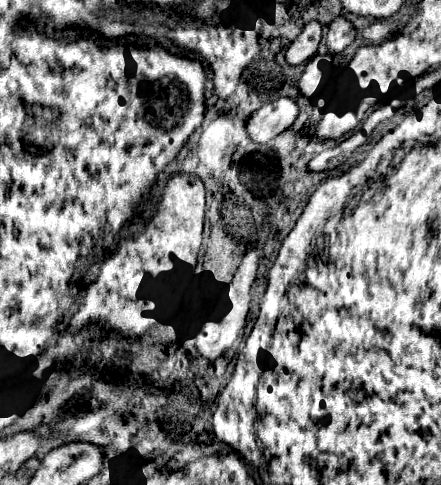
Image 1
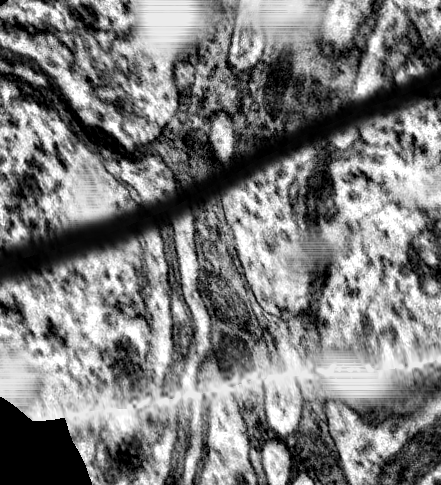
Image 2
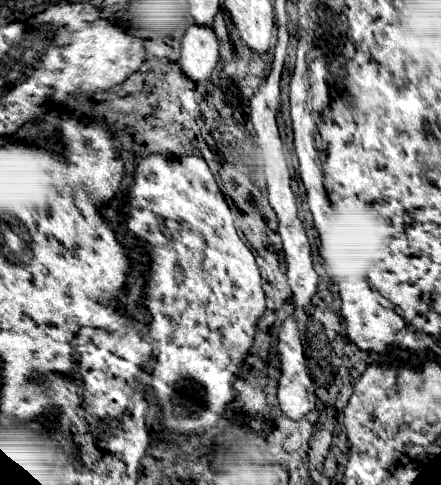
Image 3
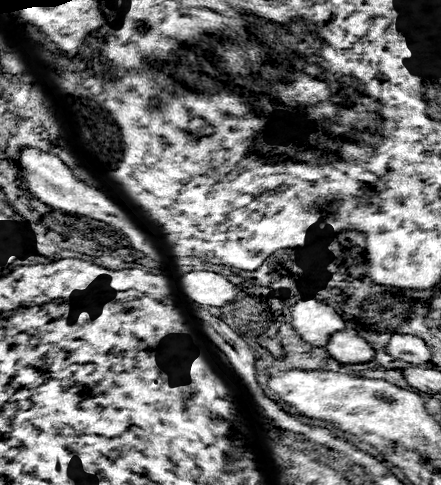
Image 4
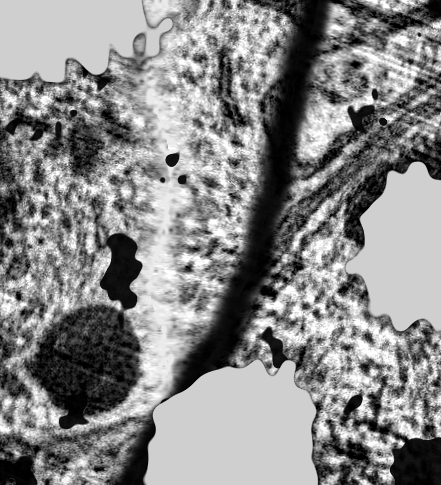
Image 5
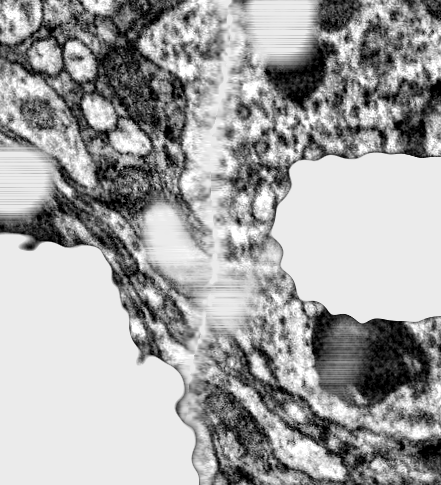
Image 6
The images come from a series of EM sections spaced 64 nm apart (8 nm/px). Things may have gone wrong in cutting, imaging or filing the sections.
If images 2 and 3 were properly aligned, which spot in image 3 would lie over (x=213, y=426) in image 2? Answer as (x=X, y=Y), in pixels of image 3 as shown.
(x=265, y=5)

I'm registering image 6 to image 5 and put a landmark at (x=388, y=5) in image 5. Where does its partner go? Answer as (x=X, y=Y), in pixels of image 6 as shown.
(x=1, y=28)

